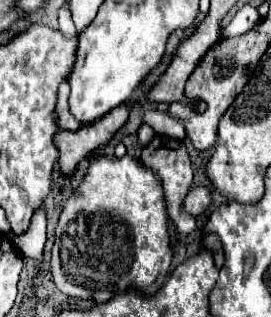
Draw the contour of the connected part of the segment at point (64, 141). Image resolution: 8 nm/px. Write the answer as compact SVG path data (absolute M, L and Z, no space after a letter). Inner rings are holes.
M124 103L116 109L112 109L110 113L106 113L104 117L100 117L98 121L94 121L94 125L80 127L78 131L60 129L54 135L54 145L60 153L60 157L58 157L60 175L64 179L72 177L78 163L84 157L88 157L92 151L110 143L110 139L116 135L116 131L126 125L128 115L130 115L130 103Z

